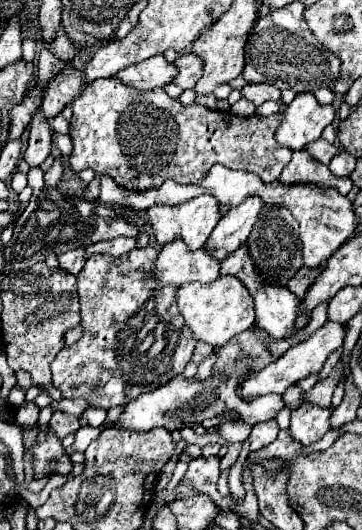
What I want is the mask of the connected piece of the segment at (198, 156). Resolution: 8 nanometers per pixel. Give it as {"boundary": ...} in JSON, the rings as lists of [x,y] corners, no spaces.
{"boundary":[[[95,79],[83,93],[73,101],[73,119],[69,135],[73,141],[73,153],[69,155],[69,165],[73,171],[83,171],[91,167],[95,173],[111,175],[121,187],[127,189],[147,189],[161,181],[173,179],[175,183],[197,183],[211,165],[221,163],[229,169],[243,169],[257,173],[265,183],[277,181],[283,167],[291,161],[291,149],[275,141],[273,133],[279,125],[279,115],[273,117],[237,117],[229,111],[211,111],[199,103],[181,105],[177,99],[169,97],[161,89],[135,91],[123,85],[119,79]]]}

